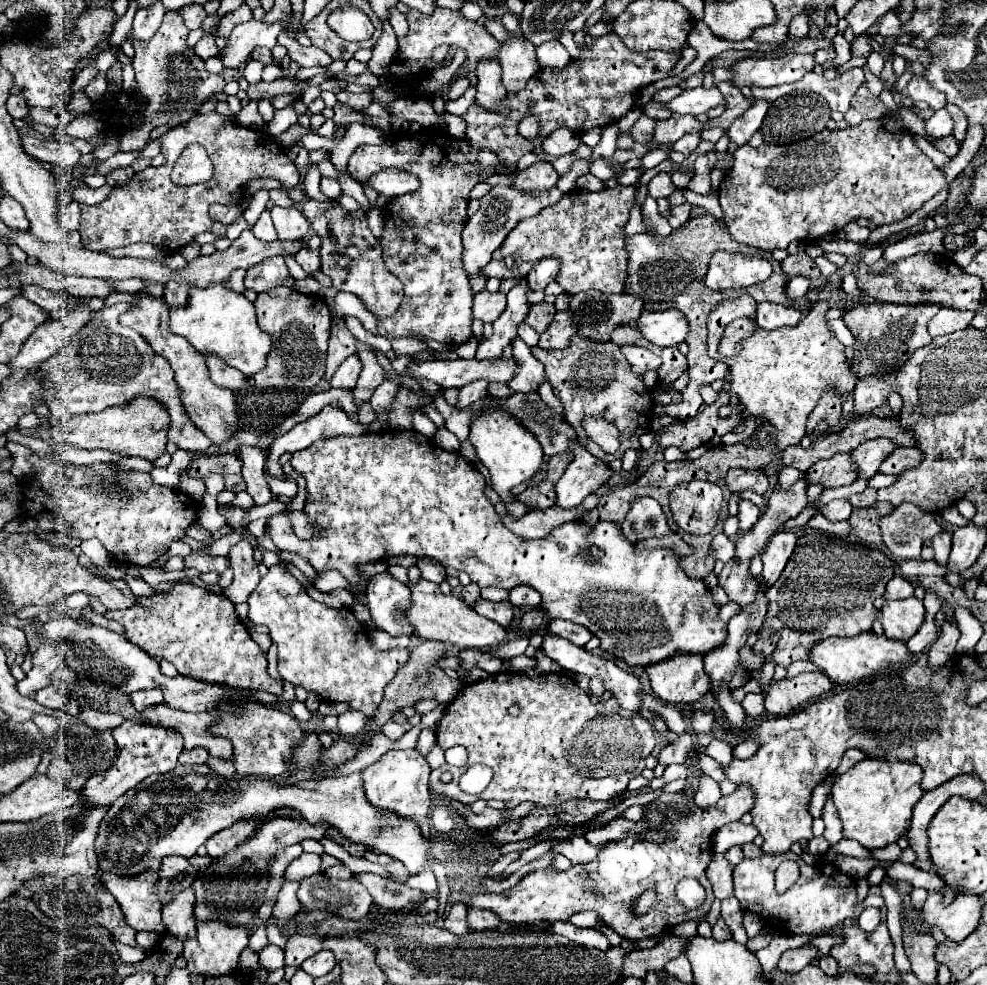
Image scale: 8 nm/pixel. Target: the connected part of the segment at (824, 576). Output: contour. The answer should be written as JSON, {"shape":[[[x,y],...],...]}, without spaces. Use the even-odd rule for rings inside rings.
{"shape":[[[821,531],[799,537],[797,547],[787,561],[787,567],[783,569],[779,581],[767,591],[769,611],[765,625],[757,633],[759,639],[767,639],[771,635],[779,637],[771,657],[773,663],[789,667],[793,661],[807,661],[813,645],[827,637],[853,637],[871,631],[873,621],[879,619],[879,609],[873,607],[873,599],[877,599],[885,591],[885,585],[893,575],[893,561],[879,549],[869,547],[861,541],[849,541]]]}

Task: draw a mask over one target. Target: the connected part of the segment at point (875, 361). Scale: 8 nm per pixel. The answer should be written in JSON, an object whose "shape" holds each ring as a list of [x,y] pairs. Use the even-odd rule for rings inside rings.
{"shape":[[[855,303],[843,313],[843,321],[849,331],[857,337],[859,345],[859,365],[851,365],[851,373],[857,379],[869,375],[885,375],[897,371],[917,349],[931,343],[927,325],[933,315],[939,311],[937,305],[893,305],[893,303]]]}

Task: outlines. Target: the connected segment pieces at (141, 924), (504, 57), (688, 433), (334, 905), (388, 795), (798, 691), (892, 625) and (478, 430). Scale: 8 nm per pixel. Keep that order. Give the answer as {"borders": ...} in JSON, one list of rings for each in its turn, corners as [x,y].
{"borders":[[[[145,869],[137,875],[115,875],[99,871],[99,881],[121,905],[127,923],[137,931],[164,932],[162,904],[155,897],[155,871]]],[[[523,39],[501,45],[499,65],[507,93],[519,93],[525,89],[525,83],[535,75],[535,71],[539,71],[539,65],[535,65],[535,47]]],[[[721,391],[719,399],[713,405],[709,405],[709,409],[705,409],[701,415],[693,417],[691,421],[685,419],[683,423],[665,427],[659,437],[659,445],[663,449],[669,445],[675,445],[681,451],[689,451],[709,443],[713,437],[721,437],[729,433],[737,425],[737,421],[733,417],[727,417],[727,419],[719,417],[719,409],[727,403],[729,403],[729,395]]],[[[325,873],[301,881],[297,899],[305,911],[325,909],[347,919],[363,919],[371,911],[371,895],[355,879],[333,881]]],[[[409,749],[409,751],[387,751],[377,763],[361,771],[361,779],[363,779],[365,795],[375,807],[391,809],[403,817],[415,817],[421,829],[429,835],[431,833],[431,825],[429,825],[431,795],[429,795],[429,785],[427,785],[429,773],[431,769],[425,757],[417,749]]],[[[801,673],[793,679],[781,679],[771,683],[765,693],[765,709],[771,715],[783,717],[805,703],[819,699],[831,689],[835,689],[835,683],[823,673]]],[[[917,597],[885,601],[881,607],[881,625],[885,629],[885,637],[909,641],[923,623],[923,615],[925,607]]],[[[481,413],[477,419],[473,419],[469,437],[477,457],[489,469],[493,489],[501,495],[501,499],[509,497],[513,487],[529,481],[543,463],[543,449],[539,441],[535,441],[527,429],[515,425],[515,421],[511,421],[511,417],[505,413]]]]}

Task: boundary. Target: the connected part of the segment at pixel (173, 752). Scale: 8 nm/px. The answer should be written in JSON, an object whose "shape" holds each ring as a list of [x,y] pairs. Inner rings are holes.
{"shape":[[[123,721],[115,727],[115,741],[119,747],[119,757],[109,771],[89,777],[85,787],[79,791],[79,799],[89,807],[109,807],[117,797],[121,797],[127,789],[135,787],[139,781],[147,779],[151,773],[167,773],[177,765],[177,757],[183,749],[183,741],[179,741],[179,733],[167,733],[167,729],[159,729],[153,725],[141,725],[135,721]]]}

